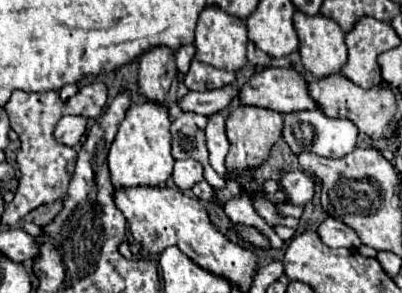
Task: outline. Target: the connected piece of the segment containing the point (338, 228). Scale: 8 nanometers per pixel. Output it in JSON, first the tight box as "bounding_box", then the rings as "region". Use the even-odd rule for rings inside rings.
{"bounding_box":[318,217,362,249],"region":[[[328,217],[326,221],[320,223],[318,235],[320,235],[320,239],[328,247],[350,247],[350,249],[358,249],[362,245],[362,241],[356,235],[356,231],[352,227],[348,227],[346,223],[334,219],[334,217]]]}

